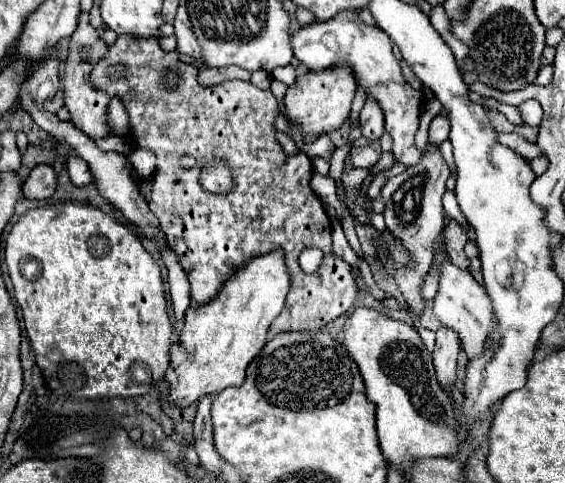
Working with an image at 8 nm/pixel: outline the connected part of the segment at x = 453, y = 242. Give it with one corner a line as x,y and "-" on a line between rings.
449,219
445,221
445,229
441,233
441,239
443,239
443,245
447,249
447,255
453,263
457,263
457,267
461,269
467,269
469,267
469,259
465,257
463,253
463,247
467,243
467,231
463,229
463,225
459,225
455,219

